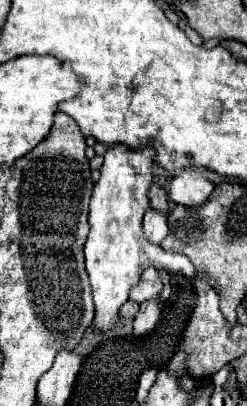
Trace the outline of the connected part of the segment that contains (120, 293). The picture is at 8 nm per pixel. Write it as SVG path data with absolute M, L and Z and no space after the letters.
M118 144L104 154L100 180L90 198L90 234L84 244L86 272L92 284L92 298L96 306L94 326L108 330L118 322L118 310L128 300L128 290L140 280L140 274L154 266L170 274L194 277L194 266L184 254L174 256L160 246L152 246L142 236L142 218L150 208L148 190L156 182L152 168L156 166L156 150L148 144L142 150Z

